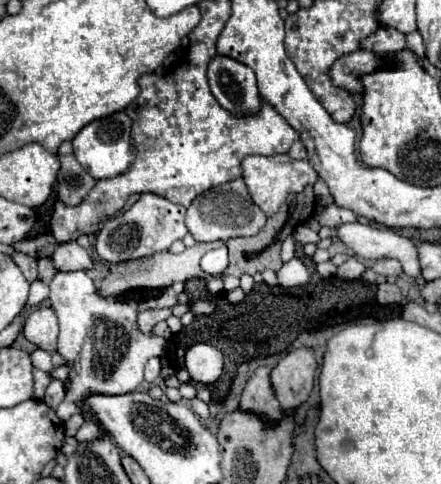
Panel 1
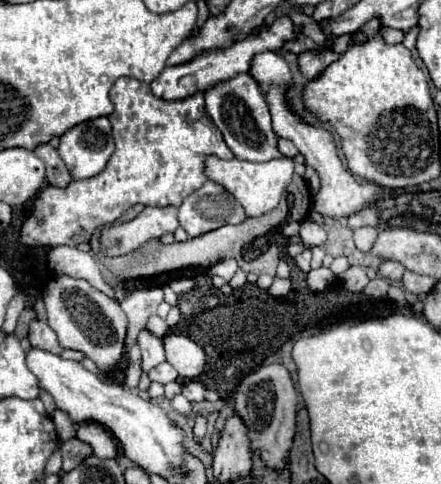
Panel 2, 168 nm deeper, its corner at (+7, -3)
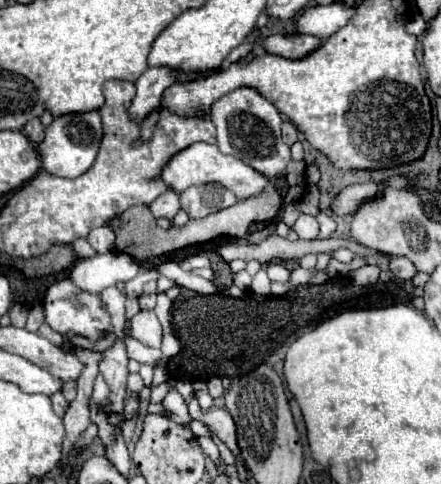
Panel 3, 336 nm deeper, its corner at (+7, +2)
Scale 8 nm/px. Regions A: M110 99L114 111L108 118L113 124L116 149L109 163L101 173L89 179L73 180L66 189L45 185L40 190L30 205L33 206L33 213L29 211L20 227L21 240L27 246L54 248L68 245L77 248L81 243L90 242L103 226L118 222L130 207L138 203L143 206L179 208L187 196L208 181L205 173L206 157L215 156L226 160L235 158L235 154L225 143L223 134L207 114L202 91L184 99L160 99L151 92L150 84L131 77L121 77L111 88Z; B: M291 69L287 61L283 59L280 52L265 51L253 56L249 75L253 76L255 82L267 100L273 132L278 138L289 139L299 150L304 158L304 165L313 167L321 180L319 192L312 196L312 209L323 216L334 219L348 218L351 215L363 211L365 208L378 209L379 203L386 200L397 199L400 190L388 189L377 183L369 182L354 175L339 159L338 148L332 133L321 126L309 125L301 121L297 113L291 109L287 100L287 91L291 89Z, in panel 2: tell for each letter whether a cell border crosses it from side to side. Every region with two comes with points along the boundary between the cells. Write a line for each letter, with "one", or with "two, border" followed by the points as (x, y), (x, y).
A: one
B: one

